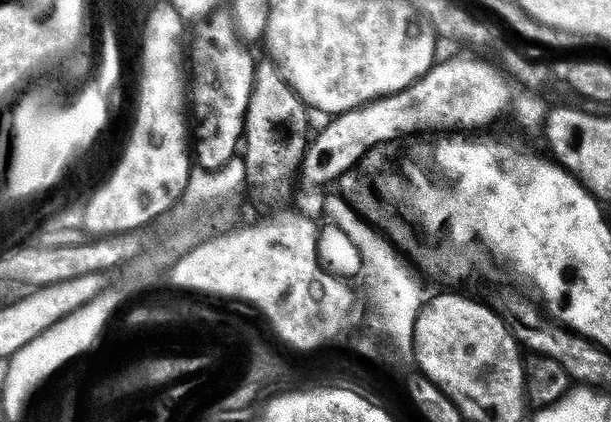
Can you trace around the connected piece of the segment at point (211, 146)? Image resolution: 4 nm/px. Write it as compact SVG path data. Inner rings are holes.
M220 17L214 18L210 23L200 24L195 37L195 47L193 49L193 65L195 67L195 81L191 83L191 95L195 97L197 103L195 117L199 123L193 131L193 157L201 168L216 173L224 170L232 163L238 154L240 145L244 138L245 117L248 111L250 97L255 79L256 58L253 59L252 52L245 50L242 55L225 55L225 63L217 63L217 35L230 35L234 31L234 26L230 20L223 21Z

